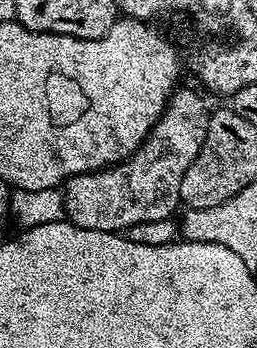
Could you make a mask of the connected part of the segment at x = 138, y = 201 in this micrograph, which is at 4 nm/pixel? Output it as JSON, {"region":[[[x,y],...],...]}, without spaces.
{"region":[[[182,87],[172,91],[171,98],[167,100],[167,106],[160,113],[153,129],[147,134],[141,146],[131,154],[131,158],[115,163],[111,167],[102,167],[99,171],[74,175],[62,184],[63,210],[70,222],[77,224],[81,229],[123,233],[141,221],[161,221],[176,214],[175,206],[178,208],[181,203],[179,197],[181,177],[185,177],[185,169],[193,165],[193,157],[197,157],[205,141],[209,118],[209,107],[203,104],[202,97],[197,92]]]}

